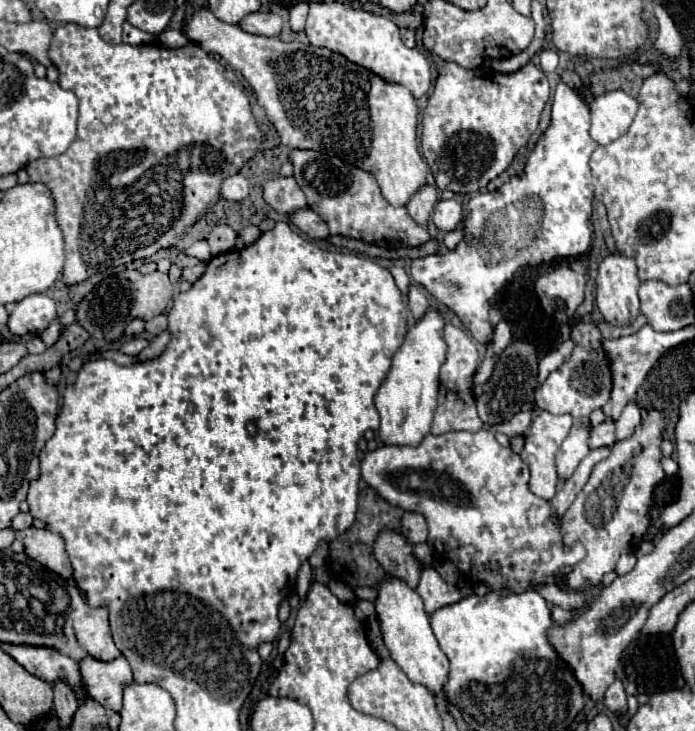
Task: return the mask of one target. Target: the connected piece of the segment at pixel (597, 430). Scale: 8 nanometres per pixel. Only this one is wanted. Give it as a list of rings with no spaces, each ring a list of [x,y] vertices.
[[[610,421],[610,423],[600,423],[600,425],[594,427],[592,433],[590,433],[590,447],[592,447],[592,449],[612,445],[614,441],[616,441],[616,423],[614,423],[614,421]]]

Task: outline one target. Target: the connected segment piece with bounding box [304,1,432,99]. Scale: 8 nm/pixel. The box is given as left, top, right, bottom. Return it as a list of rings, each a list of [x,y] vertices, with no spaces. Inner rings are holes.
[[[310,3],[310,13],[306,19],[306,37],[314,47],[326,47],[344,55],[348,61],[372,71],[386,83],[398,83],[410,89],[418,99],[428,93],[432,79],[426,57],[418,49],[408,49],[400,39],[400,29],[390,19],[366,13],[362,9],[344,7],[342,3]]]

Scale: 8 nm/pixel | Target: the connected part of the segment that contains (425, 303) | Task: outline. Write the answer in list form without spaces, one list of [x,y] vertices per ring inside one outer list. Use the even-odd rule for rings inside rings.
[[[412,285],[410,287],[410,293],[408,293],[408,305],[410,305],[410,311],[414,315],[416,321],[420,321],[424,317],[424,313],[430,309],[430,301],[426,299],[426,295],[422,293],[420,287]]]

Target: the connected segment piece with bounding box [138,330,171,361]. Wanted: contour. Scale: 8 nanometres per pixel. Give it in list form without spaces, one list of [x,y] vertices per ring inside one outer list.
[[[166,330],[163,333],[161,333],[159,336],[146,347],[146,349],[142,349],[140,351],[140,355],[138,355],[138,359],[140,361],[148,361],[148,359],[154,359],[154,357],[158,357],[162,351],[164,351],[164,347],[168,345],[170,341],[171,335]]]

